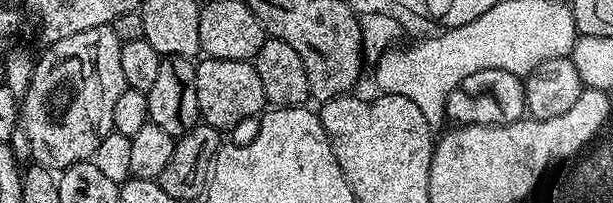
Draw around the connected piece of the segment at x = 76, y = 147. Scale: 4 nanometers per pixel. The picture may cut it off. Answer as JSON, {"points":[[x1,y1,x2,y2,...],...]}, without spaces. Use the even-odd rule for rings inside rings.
{"points":[[112,25,87,28,75,36,52,43,49,51,36,59,33,67,33,79,19,104,19,126,25,129,25,138,29,141,32,161,48,170,60,172,76,162,88,162,93,157,99,140,114,133,113,117,115,103,126,90,123,64,119,64,119,52,122,42,117,39]]}

